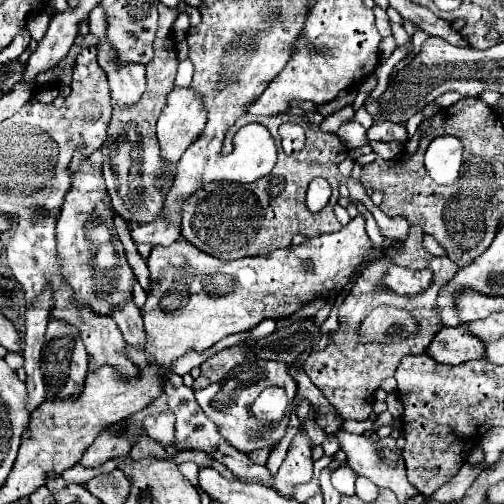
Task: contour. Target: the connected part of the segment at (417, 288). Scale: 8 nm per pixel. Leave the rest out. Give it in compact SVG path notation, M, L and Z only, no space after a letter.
M390 267L388 275L384 277L384 285L388 289L392 289L398 295L416 295L422 293L428 285L430 285L430 271L412 271L412 269L404 269L404 267Z

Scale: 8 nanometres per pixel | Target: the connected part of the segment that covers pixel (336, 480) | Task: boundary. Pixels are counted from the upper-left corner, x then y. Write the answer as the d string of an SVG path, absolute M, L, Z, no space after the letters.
M342 465L332 473L332 485L346 497L354 495L354 481L356 481L356 475L348 465Z

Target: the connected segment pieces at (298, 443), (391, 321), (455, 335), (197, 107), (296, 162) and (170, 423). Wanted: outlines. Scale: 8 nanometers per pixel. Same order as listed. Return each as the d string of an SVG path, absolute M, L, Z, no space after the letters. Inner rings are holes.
M300 425L296 437L290 443L288 455L276 473L274 489L282 497L292 497L294 485L308 483L312 479L312 463L314 463L312 461L312 447L314 445L312 445L306 429Z
M378 305L370 311L370 315L358 327L358 335L362 341L404 341L406 337L414 337L420 325L414 321L414 315L406 309L398 309L392 305Z
M444 327L430 341L426 355L438 363L460 365L470 359L482 359L484 357L482 345L484 343L478 337L470 335L464 327Z
M174 87L168 93L166 105L156 123L156 135L162 149L162 159L176 163L182 157L182 153L198 139L204 125L206 125L206 111L202 109L202 95L194 93L192 87Z
M306 127L306 145L300 149L300 153L286 155L282 147L278 147L278 161L268 177L262 177L252 185L244 185L242 191L198 189L190 197L182 199L180 233L194 247L224 261L286 249L286 245L290 245L292 237L298 233L308 239L322 233L334 233L342 227L334 215L334 205L338 201L338 163L346 157L348 147L336 135ZM314 177L324 177L332 185L330 203L320 213L310 213L304 203L308 183Z
M158 415L158 417L146 417L144 419L144 429L148 437L158 441L162 447L174 445L174 415Z

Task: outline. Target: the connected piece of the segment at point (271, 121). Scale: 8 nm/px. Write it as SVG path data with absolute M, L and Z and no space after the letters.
M258 117L258 119L256 119L256 123L262 123L262 125L266 125L266 129L270 129L272 137L276 139L276 145L280 145L278 125L280 125L280 123L284 123L284 121L286 121L286 119L280 119L280 117Z

